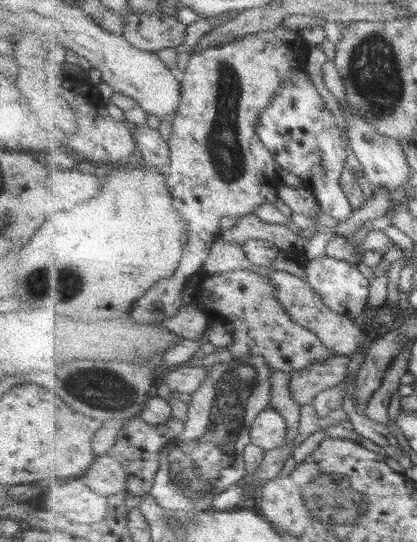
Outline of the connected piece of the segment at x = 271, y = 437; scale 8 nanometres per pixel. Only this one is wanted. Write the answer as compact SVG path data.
M274 408L260 413L251 431L252 442L267 452L286 446L288 422Z

